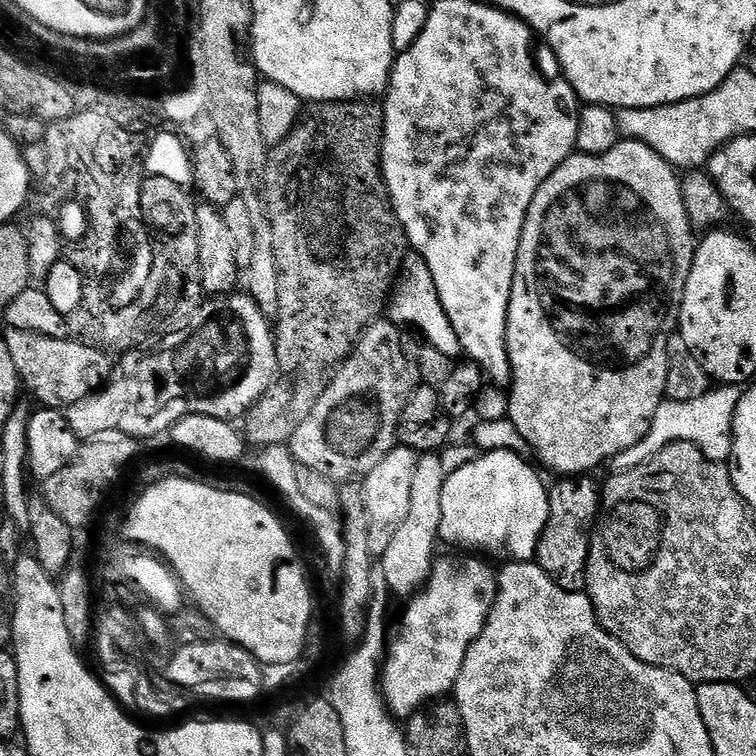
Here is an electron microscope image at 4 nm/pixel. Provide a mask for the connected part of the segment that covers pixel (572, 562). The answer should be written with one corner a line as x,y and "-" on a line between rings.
588,474
565,476
557,479
557,484
548,488
548,521
540,535
534,560
557,586
567,592
584,592
588,582
588,547
592,541
592,530
596,527
596,517
600,515
602,491
601,485
595,484
592,479

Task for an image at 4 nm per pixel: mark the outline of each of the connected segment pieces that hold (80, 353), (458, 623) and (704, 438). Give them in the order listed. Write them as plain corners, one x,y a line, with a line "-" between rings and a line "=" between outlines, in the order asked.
8,328
3,336
6,346
10,348
10,358
14,358
23,391
32,392
37,405
63,409
86,398
109,379
110,356
107,352
93,351
81,344
74,344
67,338
59,340
49,336
31,337
13,328
=
437,559
423,588
407,601
400,633
393,644
391,641
387,645
382,660
380,691
393,717
413,716
425,704
447,697
444,695
456,687
466,650
482,634
492,603
496,601
498,576
483,564
483,559
468,559
472,560
461,564
456,560
=
728,386
713,387
702,398
694,398
690,402
678,402
665,399
658,406
654,418
650,422
650,430
630,450
622,450
610,462
613,473
634,470
642,461
649,460
654,454
658,454
666,446
674,442
690,442
706,454
706,458
727,461
732,454
732,414
736,407
737,397
732,396
733,389

